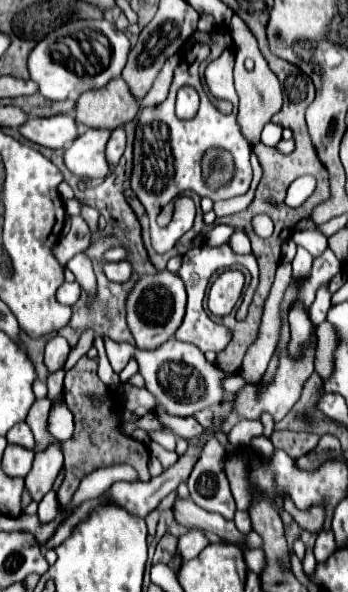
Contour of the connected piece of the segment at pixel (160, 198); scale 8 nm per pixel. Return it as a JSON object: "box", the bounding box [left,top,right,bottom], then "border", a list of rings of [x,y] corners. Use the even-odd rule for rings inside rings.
{"box":[130,43,252,253],"border":[[[194,43],[190,49],[186,49],[180,65],[174,69],[174,79],[170,85],[168,99],[162,105],[146,107],[138,113],[130,187],[150,217],[150,239],[152,239],[152,247],[158,253],[170,251],[174,247],[174,243],[178,241],[178,237],[166,237],[166,229],[156,225],[156,217],[168,201],[172,201],[174,197],[178,197],[182,191],[188,191],[188,189],[196,191],[200,197],[210,197],[212,201],[222,201],[222,199],[230,199],[236,195],[244,195],[250,187],[250,181],[252,181],[250,149],[248,149],[248,141],[244,141],[244,137],[240,137],[240,129],[236,123],[236,109],[230,115],[220,113],[210,103],[206,91],[200,85],[198,65],[208,55],[210,55],[210,45],[206,45],[206,43]],[[184,85],[194,87],[200,95],[200,109],[198,109],[196,117],[188,119],[188,121],[180,121],[174,115],[176,91]],[[210,147],[230,151],[232,161],[234,161],[234,175],[232,175],[230,183],[220,187],[220,189],[206,187],[206,181],[202,179],[202,157]]]}

